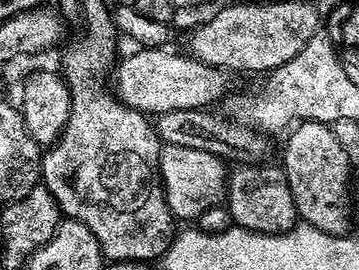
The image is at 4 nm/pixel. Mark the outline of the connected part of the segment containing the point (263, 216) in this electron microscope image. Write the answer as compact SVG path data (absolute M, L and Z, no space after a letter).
M239 163L227 178L225 204L231 212L232 222L240 229L254 233L287 233L297 224L293 196L289 183L278 164Z

